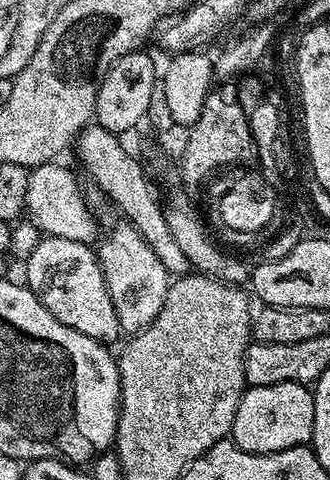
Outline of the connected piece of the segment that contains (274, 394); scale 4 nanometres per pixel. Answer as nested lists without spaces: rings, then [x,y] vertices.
[[[304,383],[247,386],[240,397],[230,435],[236,446],[253,455],[307,446],[314,437],[313,390]]]

